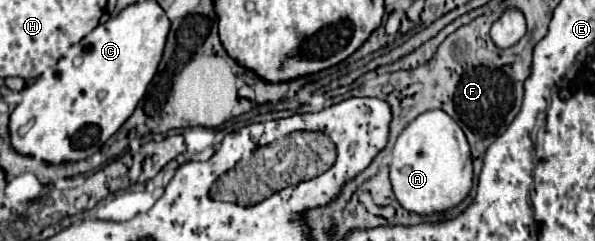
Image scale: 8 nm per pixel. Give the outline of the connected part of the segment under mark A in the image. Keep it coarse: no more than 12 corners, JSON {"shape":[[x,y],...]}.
{"shape":[[444,110],[392,148],[402,208],[444,212],[472,188],[470,146]]}

